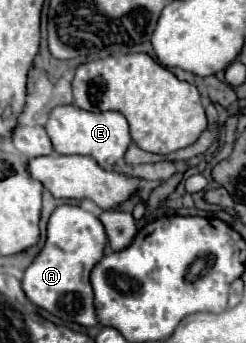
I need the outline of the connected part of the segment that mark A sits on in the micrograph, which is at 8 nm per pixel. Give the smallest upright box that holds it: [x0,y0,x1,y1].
[22,205,108,327]

